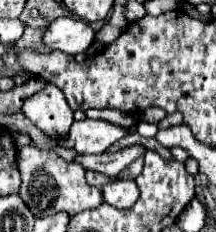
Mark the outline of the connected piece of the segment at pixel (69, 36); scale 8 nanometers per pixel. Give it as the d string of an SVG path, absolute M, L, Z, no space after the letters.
M56 18L44 32L42 44L48 50L60 50L76 56L86 52L94 42L94 30L80 18Z

